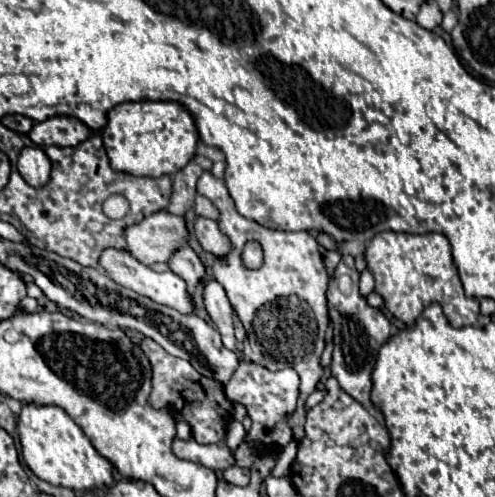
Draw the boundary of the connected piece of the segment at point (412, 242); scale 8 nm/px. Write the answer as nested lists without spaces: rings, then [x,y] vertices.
[[[383,231],[365,249],[367,269],[375,275],[375,291],[385,299],[385,307],[403,323],[411,325],[433,301],[441,301],[443,313],[453,327],[477,325],[479,299],[467,299],[451,257],[451,245],[441,233],[395,233]]]

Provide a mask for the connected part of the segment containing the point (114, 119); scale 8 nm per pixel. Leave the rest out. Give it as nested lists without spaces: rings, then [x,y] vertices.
[[[137,101],[137,103],[121,103],[109,111],[109,121],[103,129],[103,143],[107,155],[111,159],[111,167],[115,171],[125,171],[131,175],[145,175],[145,177],[161,177],[171,175],[183,169],[189,159],[195,155],[199,141],[199,133],[193,121],[193,115],[183,107],[179,101]]]

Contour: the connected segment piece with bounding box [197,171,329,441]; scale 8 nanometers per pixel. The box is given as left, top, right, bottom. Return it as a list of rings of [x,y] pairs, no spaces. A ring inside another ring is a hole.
[[[205,171],[197,179],[197,193],[205,195],[215,209],[219,211],[217,225],[221,233],[229,237],[231,251],[225,257],[217,257],[211,265],[215,279],[225,287],[227,297],[231,301],[233,311],[241,319],[247,339],[243,341],[243,359],[255,365],[261,365],[269,371],[283,369],[285,365],[293,367],[299,377],[299,399],[297,409],[287,415],[287,425],[293,429],[297,441],[303,439],[303,421],[305,421],[305,399],[315,389],[311,375],[323,375],[319,365],[321,351],[325,349],[325,333],[329,327],[327,317],[327,269],[323,265],[323,257],[317,249],[317,241],[307,231],[277,231],[267,229],[243,215],[237,213],[235,203],[231,201],[225,181],[213,177]],[[247,241],[259,241],[265,251],[265,263],[261,269],[243,269],[239,261],[239,253]],[[283,347],[289,347],[283,355]]]

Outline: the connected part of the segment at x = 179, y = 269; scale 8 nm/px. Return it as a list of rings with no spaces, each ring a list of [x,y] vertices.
[[[183,245],[181,249],[173,251],[167,265],[175,275],[179,275],[187,283],[187,287],[195,287],[201,281],[201,277],[205,275],[203,263],[199,261],[199,257],[195,255],[195,251],[189,245]]]

